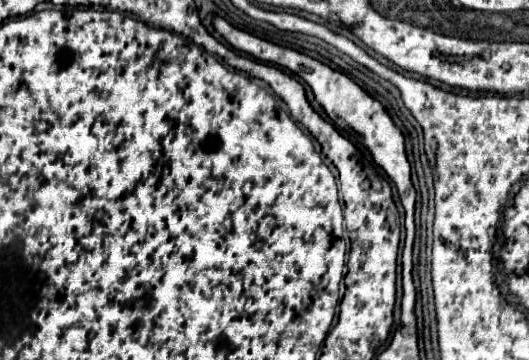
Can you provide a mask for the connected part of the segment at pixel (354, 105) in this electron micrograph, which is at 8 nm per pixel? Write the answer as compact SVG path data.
M215 16L213 18L213 26L217 32L221 32L221 36L235 48L235 50L241 50L245 54L251 54L253 58L261 60L261 62L273 62L273 64L279 64L279 66L285 66L289 68L291 72L295 72L299 78L303 78L317 102L325 108L325 112L335 120L335 114L339 114L339 126L351 126L357 134L359 134L359 142L373 154L373 160L389 174L389 178L395 182L397 190L399 190L399 198L401 198L401 204L405 208L405 230L407 230L407 236L405 236L405 248L403 248L403 302L401 302L401 317L415 317L415 286L413 286L413 276L411 276L411 270L413 270L413 262L411 262L411 254L413 254L413 238L415 238L415 222L413 222L413 214L415 214L415 198L417 198L417 192L413 188L413 182L411 182L411 164L407 160L407 152L405 152L405 138L401 134L401 130L393 124L389 112L383 108L383 104L375 98L371 98L363 88L359 88L347 74L343 72L337 72L333 68L329 68L327 64L307 56L307 54L301 54L293 48L285 48L285 46L279 46L279 44L273 44L273 42L267 42L263 38L257 38L245 30L239 30L235 26L231 26L225 18L221 16Z

